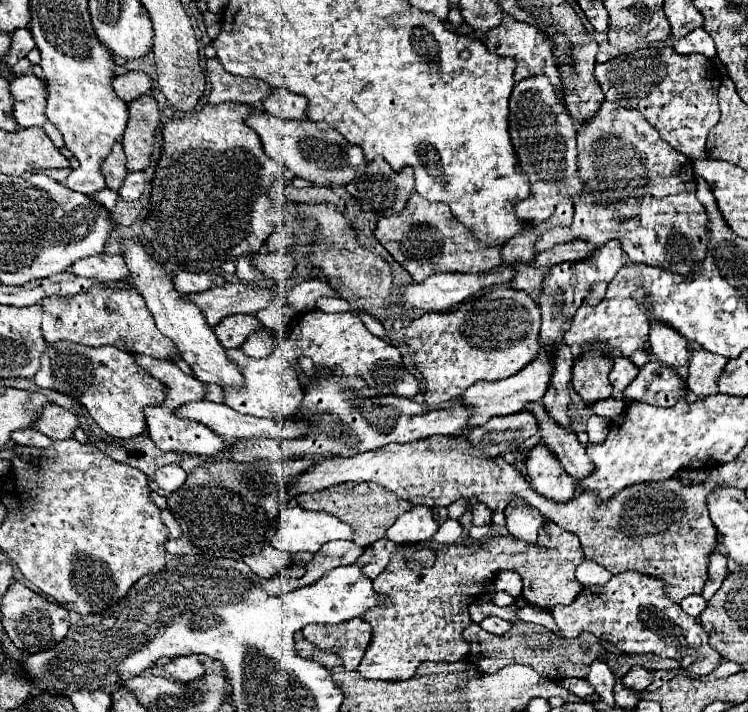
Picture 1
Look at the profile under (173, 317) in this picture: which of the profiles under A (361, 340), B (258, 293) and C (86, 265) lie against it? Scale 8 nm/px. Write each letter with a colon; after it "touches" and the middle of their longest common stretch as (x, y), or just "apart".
A: touches (240, 371)
B: touches (199, 310)
C: touches (127, 265)

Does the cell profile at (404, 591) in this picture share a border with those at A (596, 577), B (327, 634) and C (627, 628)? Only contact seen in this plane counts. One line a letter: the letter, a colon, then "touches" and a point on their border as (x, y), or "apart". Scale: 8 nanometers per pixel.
A: touches (575, 575)
B: touches (369, 643)
C: touches (569, 603)

